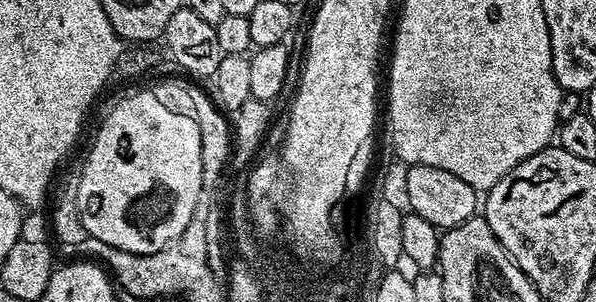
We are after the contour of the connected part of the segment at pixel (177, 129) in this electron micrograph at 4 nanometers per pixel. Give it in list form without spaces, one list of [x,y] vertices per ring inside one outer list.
[[[144,89],[138,90],[137,95],[129,95],[122,103],[117,103],[109,111],[109,116],[101,123],[101,128],[97,131],[97,136],[93,139],[93,148],[89,151],[89,156],[85,159],[85,168],[81,171],[81,176],[76,180],[79,185],[79,209],[81,210],[81,220],[87,229],[90,237],[103,241],[115,249],[123,249],[127,253],[136,255],[150,255],[159,253],[169,243],[175,242],[177,238],[188,227],[191,221],[195,205],[199,200],[200,187],[203,185],[203,164],[200,153],[197,152],[197,127],[189,123],[189,119],[181,119],[181,115],[169,115],[157,99],[149,99],[149,94]]]

